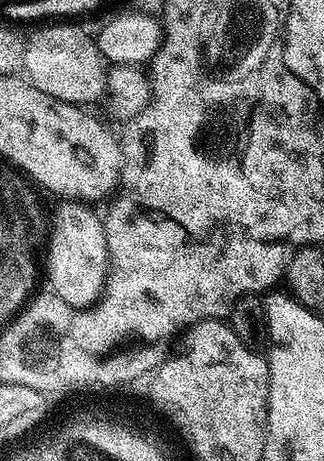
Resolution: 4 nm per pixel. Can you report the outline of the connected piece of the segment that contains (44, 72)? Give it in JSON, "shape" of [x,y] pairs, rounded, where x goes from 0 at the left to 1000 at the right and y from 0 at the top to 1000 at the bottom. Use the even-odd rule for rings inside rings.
{"shape":[[[154,48],[127,54],[123,63],[105,67],[77,89],[71,154],[93,182],[136,204],[176,210],[207,226],[272,228],[324,202],[327,195],[327,132],[321,119],[302,108],[287,72],[269,69],[259,61],[244,61],[235,48]]]}

